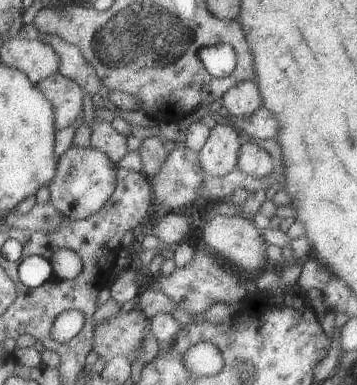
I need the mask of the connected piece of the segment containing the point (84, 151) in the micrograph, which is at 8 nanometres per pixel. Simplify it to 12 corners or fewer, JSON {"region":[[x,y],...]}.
{"region":[[72,145],[50,202],[68,218],[98,212],[116,188],[105,152]]}

